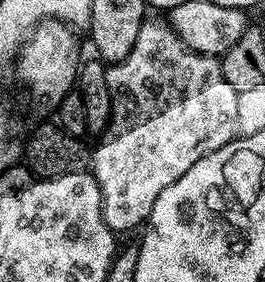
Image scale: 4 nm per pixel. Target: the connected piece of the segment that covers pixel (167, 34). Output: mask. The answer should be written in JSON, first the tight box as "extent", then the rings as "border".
{"extent":[91,19,238,234],"border":[[[146,19],[145,25],[139,30],[139,38],[135,38],[135,46],[131,49],[131,54],[127,54],[127,58],[123,58],[123,62],[108,65],[105,73],[107,74],[107,90],[111,90],[111,106],[113,109],[111,110],[109,124],[96,141],[96,144],[98,143],[97,148],[95,144],[92,149],[91,171],[93,177],[97,179],[97,185],[103,197],[103,214],[107,226],[114,234],[122,234],[121,232],[129,232],[132,228],[139,227],[138,229],[140,229],[149,219],[151,210],[155,206],[155,198],[159,198],[159,194],[163,194],[163,190],[167,190],[167,186],[171,186],[171,182],[183,178],[183,174],[187,174],[187,170],[191,170],[191,166],[195,166],[195,162],[199,162],[199,158],[227,146],[235,139],[238,135],[236,126],[238,121],[238,103],[236,101],[238,92],[233,89],[231,82],[227,82],[227,78],[223,78],[221,62],[218,57],[191,50],[164,19]]]}

